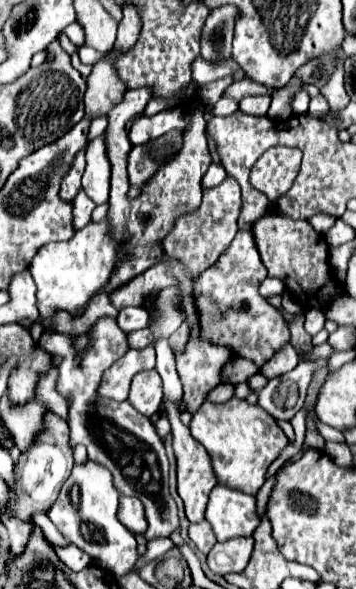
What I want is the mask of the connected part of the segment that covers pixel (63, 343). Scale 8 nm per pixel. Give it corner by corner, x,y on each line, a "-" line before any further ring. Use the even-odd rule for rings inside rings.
114,317
98,319
84,335
88,337
84,349
76,347
74,335
48,333
40,341
50,355
62,357
60,365
56,367
58,393
68,403
70,443
82,443
88,449
88,459
104,465
112,473
114,489
120,495
138,497
144,503
148,519
148,531
144,533
146,539
160,535
168,537
172,531
178,531
178,513
168,491
168,457
164,445
146,415
138,413
128,401
118,403
114,399
100,397
98,393
102,373
128,351
126,335
120,331

